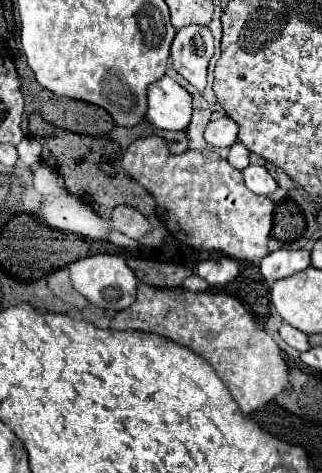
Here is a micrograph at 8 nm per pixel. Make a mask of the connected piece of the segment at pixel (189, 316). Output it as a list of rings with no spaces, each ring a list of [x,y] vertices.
[[[139,283],[135,303],[113,317],[111,329],[153,331],[209,359],[245,415],[265,407],[289,385],[291,365],[287,363],[285,351],[259,327],[255,315],[233,295],[209,291],[193,293],[181,287],[159,289]]]

